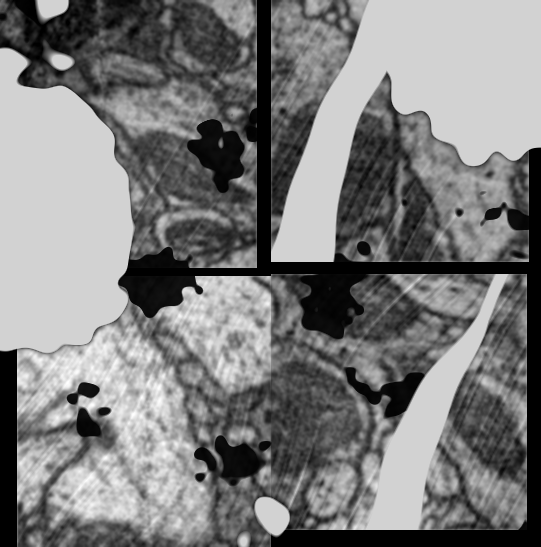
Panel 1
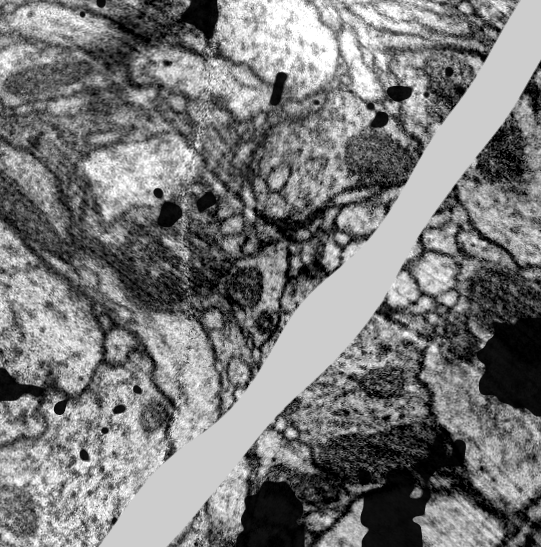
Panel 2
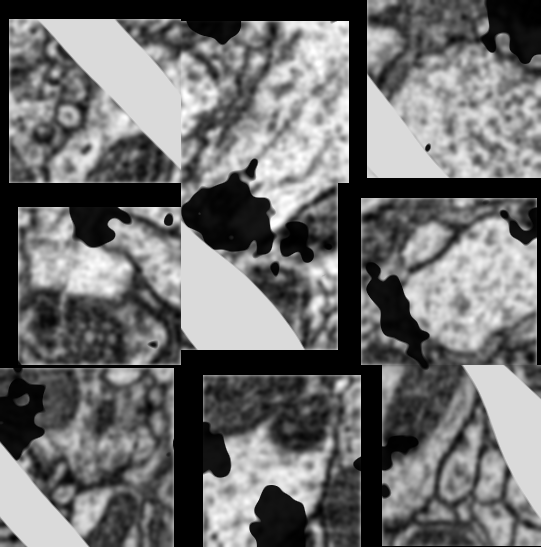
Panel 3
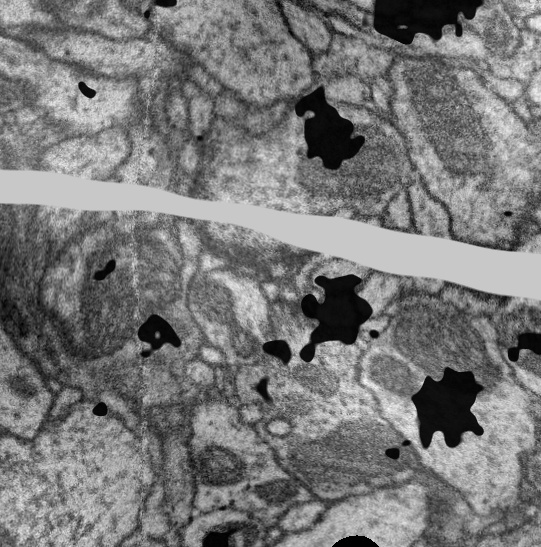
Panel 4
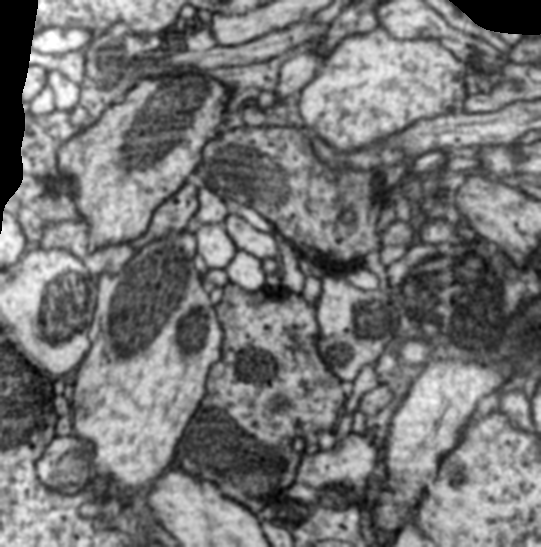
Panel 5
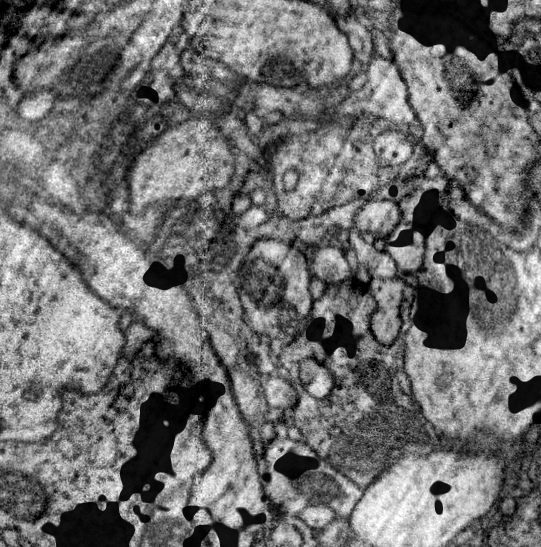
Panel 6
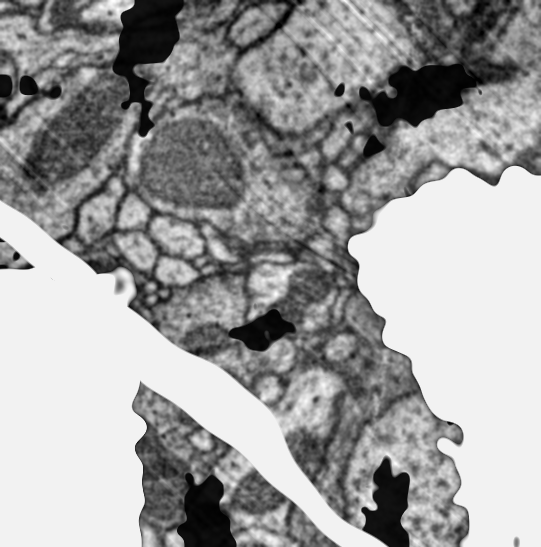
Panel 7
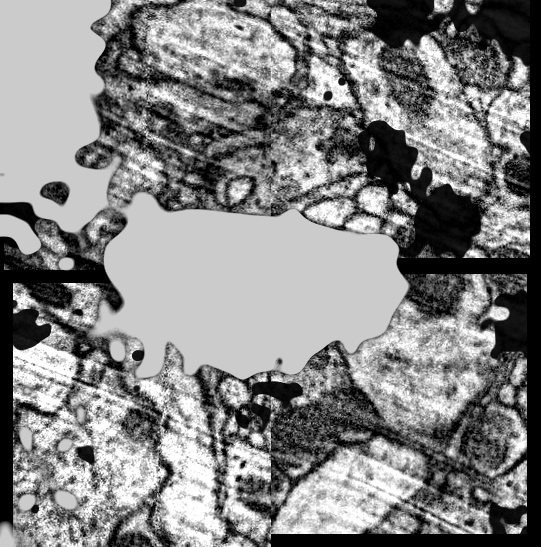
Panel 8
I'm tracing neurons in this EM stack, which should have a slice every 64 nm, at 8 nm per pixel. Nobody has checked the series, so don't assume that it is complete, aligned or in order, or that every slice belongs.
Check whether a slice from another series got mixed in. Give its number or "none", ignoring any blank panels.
none

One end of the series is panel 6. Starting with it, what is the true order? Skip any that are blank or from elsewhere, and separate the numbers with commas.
6, 8, 2, 5, 4, 7, 3, 1

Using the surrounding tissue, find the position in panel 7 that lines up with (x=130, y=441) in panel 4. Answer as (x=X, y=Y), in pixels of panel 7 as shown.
(x=386, y=428)

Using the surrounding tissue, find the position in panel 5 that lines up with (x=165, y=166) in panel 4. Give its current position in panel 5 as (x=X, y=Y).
(x=417, y=216)

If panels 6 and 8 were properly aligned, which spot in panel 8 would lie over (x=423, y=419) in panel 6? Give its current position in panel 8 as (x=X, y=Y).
(x=357, y=396)

